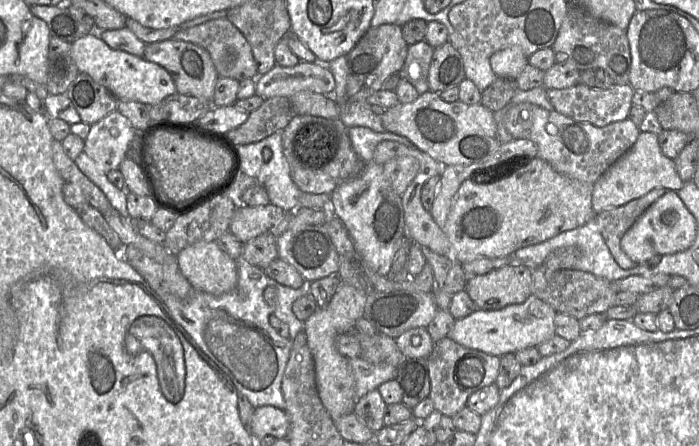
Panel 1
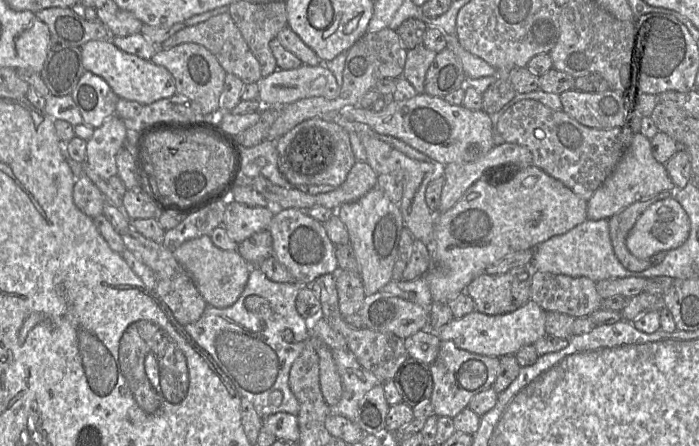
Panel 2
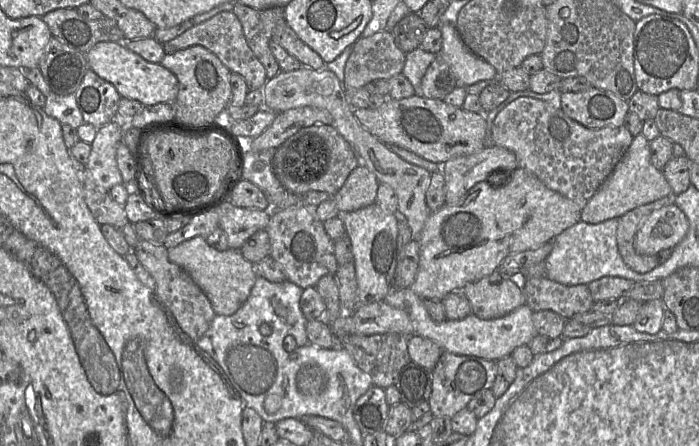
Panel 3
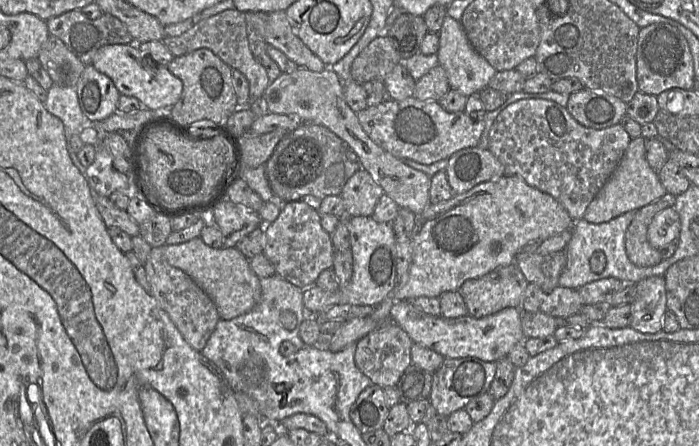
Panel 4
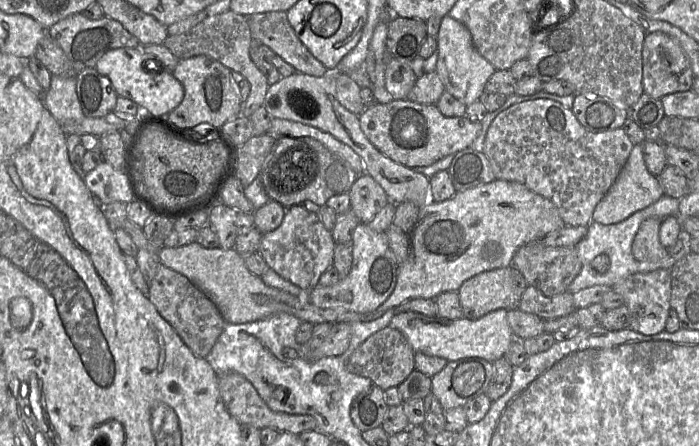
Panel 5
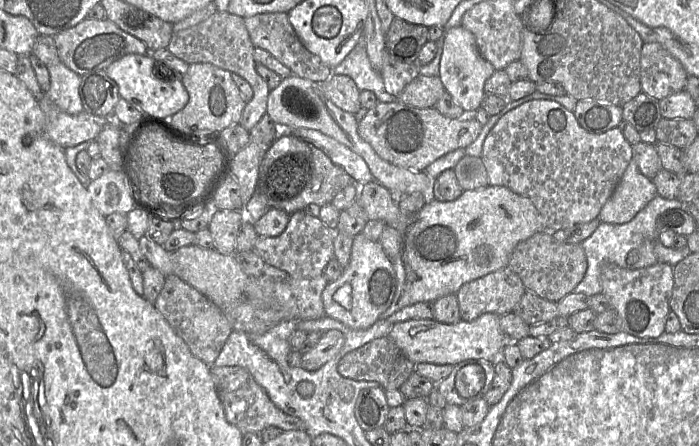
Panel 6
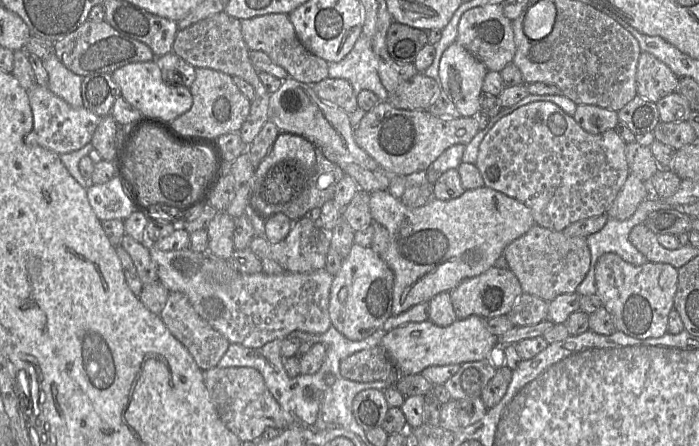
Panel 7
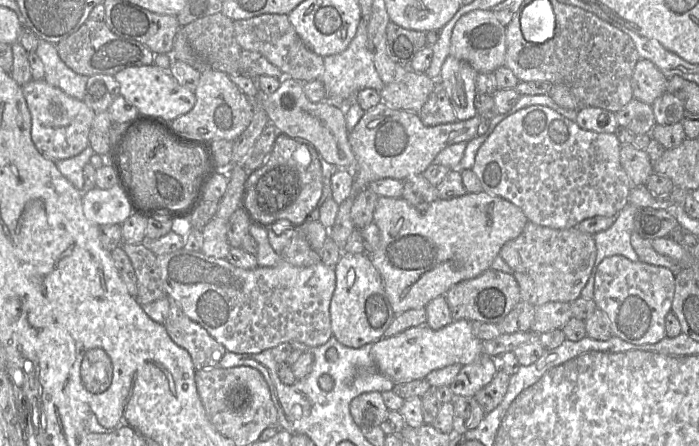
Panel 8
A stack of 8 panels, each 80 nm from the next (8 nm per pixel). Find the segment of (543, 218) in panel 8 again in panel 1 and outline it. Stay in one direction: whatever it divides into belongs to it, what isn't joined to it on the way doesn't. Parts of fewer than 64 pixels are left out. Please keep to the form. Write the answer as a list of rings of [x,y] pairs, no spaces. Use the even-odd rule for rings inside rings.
[[[531,103],[511,107],[504,117],[504,126],[513,140],[527,139],[534,142],[537,157],[549,163],[560,174],[591,184],[632,148],[640,133],[639,127],[629,118],[597,127]]]

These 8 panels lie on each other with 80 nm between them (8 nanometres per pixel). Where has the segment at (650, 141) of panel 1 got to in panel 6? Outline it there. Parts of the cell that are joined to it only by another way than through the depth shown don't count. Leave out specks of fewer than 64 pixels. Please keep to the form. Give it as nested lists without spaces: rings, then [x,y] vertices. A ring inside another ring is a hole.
[[[632,158],[597,218],[610,224],[626,223],[657,195],[653,181],[640,172]]]

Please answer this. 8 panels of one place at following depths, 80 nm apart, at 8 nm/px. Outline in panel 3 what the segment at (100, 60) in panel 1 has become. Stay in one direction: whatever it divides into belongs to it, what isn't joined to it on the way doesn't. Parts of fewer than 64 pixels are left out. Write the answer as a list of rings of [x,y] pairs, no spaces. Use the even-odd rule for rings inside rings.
[[[98,42],[86,54],[88,68],[111,83],[123,98],[137,100],[143,106],[175,101],[179,84],[176,76],[160,63],[151,63],[129,50],[125,43]]]

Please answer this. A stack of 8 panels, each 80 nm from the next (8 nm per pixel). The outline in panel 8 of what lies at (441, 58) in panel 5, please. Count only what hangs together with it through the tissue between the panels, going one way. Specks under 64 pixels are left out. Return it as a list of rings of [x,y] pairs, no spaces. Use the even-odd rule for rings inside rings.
[[[448,55],[442,65],[440,83],[445,88],[459,121],[468,120],[477,115],[475,97],[478,74],[479,72],[469,63],[452,55]]]

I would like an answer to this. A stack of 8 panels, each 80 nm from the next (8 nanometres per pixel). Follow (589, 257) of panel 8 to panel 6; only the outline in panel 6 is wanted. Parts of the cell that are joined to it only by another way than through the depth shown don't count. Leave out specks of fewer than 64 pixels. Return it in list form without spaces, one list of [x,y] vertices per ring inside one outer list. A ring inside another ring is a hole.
[[[540,231],[520,242],[512,251],[508,267],[520,277],[526,291],[536,293],[539,297],[558,302],[569,293],[574,292],[575,287],[581,282],[587,270],[587,258],[581,243],[560,243],[554,240],[553,232]]]

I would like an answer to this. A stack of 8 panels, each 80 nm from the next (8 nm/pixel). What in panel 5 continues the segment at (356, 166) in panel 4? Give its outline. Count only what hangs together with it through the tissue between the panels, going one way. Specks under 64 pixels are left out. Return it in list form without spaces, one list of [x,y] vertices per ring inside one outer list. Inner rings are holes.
[[[281,136],[276,138],[272,151],[266,157],[260,171],[260,177],[263,188],[270,200],[274,200],[283,207],[289,208],[294,205],[303,205],[303,203],[307,200],[312,201],[319,207],[324,206],[330,197],[349,192],[351,186],[358,177],[358,174],[353,170],[346,160],[330,152],[319,141],[311,137],[292,138],[289,136]],[[287,149],[292,150],[292,154],[290,156],[293,156],[295,151],[297,151],[300,155],[305,156],[308,152],[310,152],[311,149],[318,157],[318,174],[315,180],[304,189],[291,194],[281,194],[272,188],[268,179],[268,173],[272,163],[275,162],[281,152],[284,152]]]

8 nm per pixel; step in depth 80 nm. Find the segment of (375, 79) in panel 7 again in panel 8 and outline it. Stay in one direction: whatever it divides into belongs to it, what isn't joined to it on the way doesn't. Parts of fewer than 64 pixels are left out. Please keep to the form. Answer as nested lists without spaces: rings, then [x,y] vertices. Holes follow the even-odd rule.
[[[364,17],[358,25],[355,37],[348,47],[341,53],[324,57],[324,73],[321,81],[326,91],[326,101],[329,104],[347,109],[352,105],[352,99],[358,92],[365,88],[371,88],[380,92],[385,84],[377,73],[372,55],[368,50],[367,22]]]

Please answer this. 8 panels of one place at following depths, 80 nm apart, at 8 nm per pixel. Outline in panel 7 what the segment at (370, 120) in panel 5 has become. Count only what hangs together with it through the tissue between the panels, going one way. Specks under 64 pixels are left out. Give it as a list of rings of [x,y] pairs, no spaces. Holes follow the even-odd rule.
[[[378,102],[354,128],[357,145],[383,169],[400,176],[423,175],[448,148],[467,145],[479,131],[477,118],[441,118],[427,110],[404,110]]]

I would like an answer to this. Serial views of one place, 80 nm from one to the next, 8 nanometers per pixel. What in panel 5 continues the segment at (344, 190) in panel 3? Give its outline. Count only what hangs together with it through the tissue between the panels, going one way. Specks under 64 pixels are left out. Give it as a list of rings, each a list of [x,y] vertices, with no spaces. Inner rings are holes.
[[[359,174],[349,190],[350,210],[368,224],[389,202],[383,188],[368,174]]]

